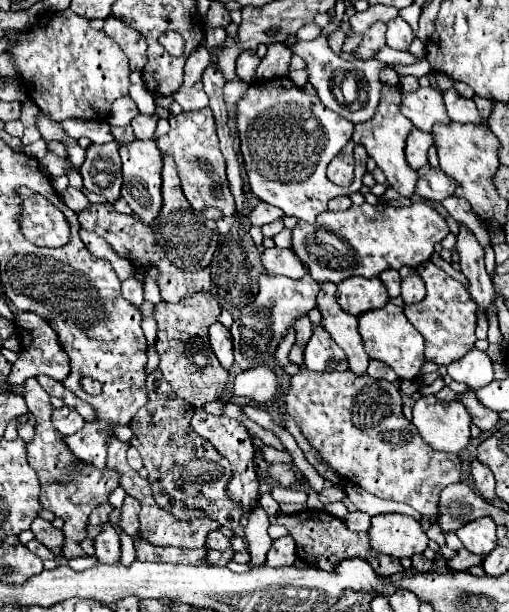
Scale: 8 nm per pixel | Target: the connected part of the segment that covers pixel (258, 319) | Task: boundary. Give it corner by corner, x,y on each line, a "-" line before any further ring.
309,272
303,279
289,279
289,277
273,277
273,275
261,275
259,277
259,293
255,301
241,309
241,317
233,321
231,335
233,335
233,349
235,349
235,365
241,371
253,369
257,365
263,365
271,359
271,355
277,351
277,345
283,341
287,327
299,317
305,315
309,309
315,307
315,297
319,293
317,281
313,281

